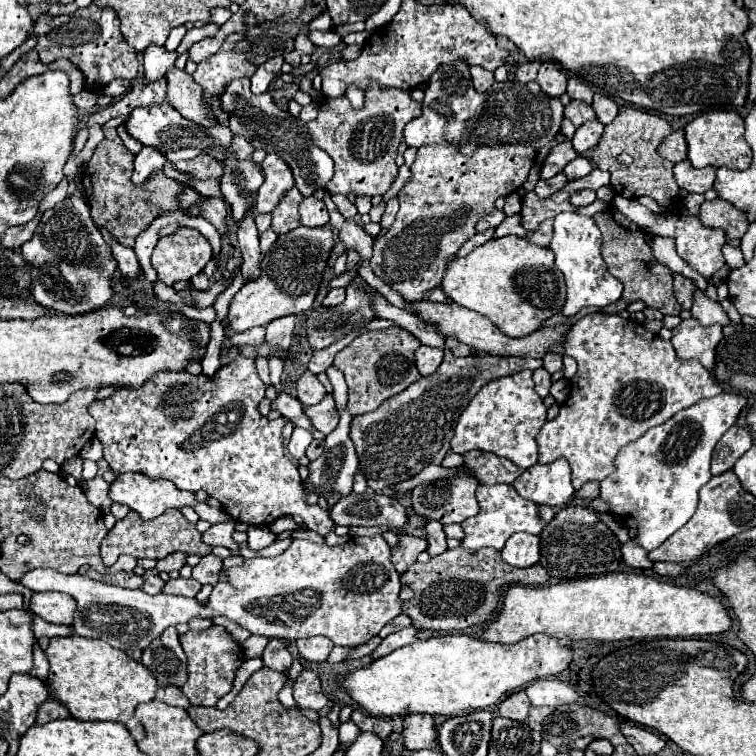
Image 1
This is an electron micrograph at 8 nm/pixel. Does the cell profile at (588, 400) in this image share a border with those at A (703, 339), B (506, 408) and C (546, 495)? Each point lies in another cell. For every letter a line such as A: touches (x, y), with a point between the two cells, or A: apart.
A: touches (689, 358)
B: touches (536, 441)
C: touches (569, 467)

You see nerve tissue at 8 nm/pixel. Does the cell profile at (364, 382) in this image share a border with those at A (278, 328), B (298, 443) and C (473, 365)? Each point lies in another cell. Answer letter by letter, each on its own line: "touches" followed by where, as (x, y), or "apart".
A: apart
B: apart
C: touches (387, 399)

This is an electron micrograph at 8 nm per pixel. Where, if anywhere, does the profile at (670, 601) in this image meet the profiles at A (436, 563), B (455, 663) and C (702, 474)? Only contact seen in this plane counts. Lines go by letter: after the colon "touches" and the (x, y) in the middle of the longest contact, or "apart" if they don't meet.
A: touches (505, 592)
B: touches (526, 637)
C: apart

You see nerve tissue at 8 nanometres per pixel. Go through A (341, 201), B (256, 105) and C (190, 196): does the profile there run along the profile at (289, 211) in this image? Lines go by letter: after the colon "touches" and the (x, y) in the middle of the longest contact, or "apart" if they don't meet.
A: apart
B: touches (299, 190)
C: apart

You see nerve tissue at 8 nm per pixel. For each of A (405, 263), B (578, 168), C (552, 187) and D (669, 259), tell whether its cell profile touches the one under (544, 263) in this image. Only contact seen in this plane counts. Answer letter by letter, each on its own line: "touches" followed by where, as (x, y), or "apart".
A: touches (445, 269)
B: apart
C: apart
D: apart

